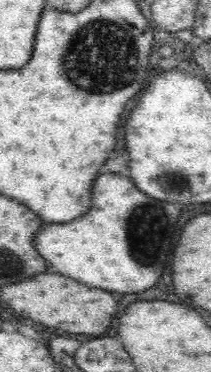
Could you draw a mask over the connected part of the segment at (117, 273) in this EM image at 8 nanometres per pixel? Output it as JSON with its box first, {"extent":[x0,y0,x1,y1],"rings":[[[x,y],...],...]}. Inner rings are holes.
{"extent":[35,173,181,293],"rings":[[[107,173],[107,175],[99,175],[99,177],[95,179],[95,185],[93,185],[93,205],[91,205],[91,209],[89,209],[83,217],[79,217],[70,223],[65,223],[65,225],[45,226],[45,229],[41,229],[39,233],[35,233],[35,247],[37,247],[39,255],[49,263],[49,271],[51,271],[51,273],[63,273],[65,277],[71,277],[71,279],[75,279],[75,281],[81,281],[81,283],[85,283],[85,285],[89,285],[89,287],[99,287],[99,289],[105,289],[105,291],[109,292],[139,293],[139,291],[151,289],[151,287],[157,283],[157,279],[163,275],[163,267],[167,267],[167,259],[169,259],[167,255],[169,255],[171,249],[173,249],[173,241],[167,239],[167,237],[171,235],[173,225],[175,225],[177,219],[179,219],[179,213],[181,213],[181,209],[177,209],[177,207],[171,205],[171,203],[155,201],[155,199],[151,199],[151,197],[145,197],[145,193],[141,193],[128,176],[119,175],[119,173]],[[145,231],[147,231],[147,273],[137,273],[137,271],[145,271],[145,267],[143,267],[143,263],[145,263]]]}

